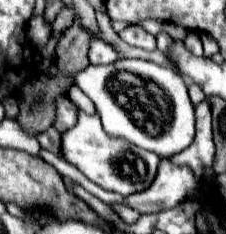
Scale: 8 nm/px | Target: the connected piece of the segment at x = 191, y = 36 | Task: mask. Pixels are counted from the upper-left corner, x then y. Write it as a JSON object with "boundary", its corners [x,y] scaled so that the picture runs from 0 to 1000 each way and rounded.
{"boundary":[[[832,132],[832,141],[823,141],[823,167],[814,167],[814,192],[823,192],[858,235],[894,244],[894,175],[885,175],[885,158],[876,158],[867,141]]]}

